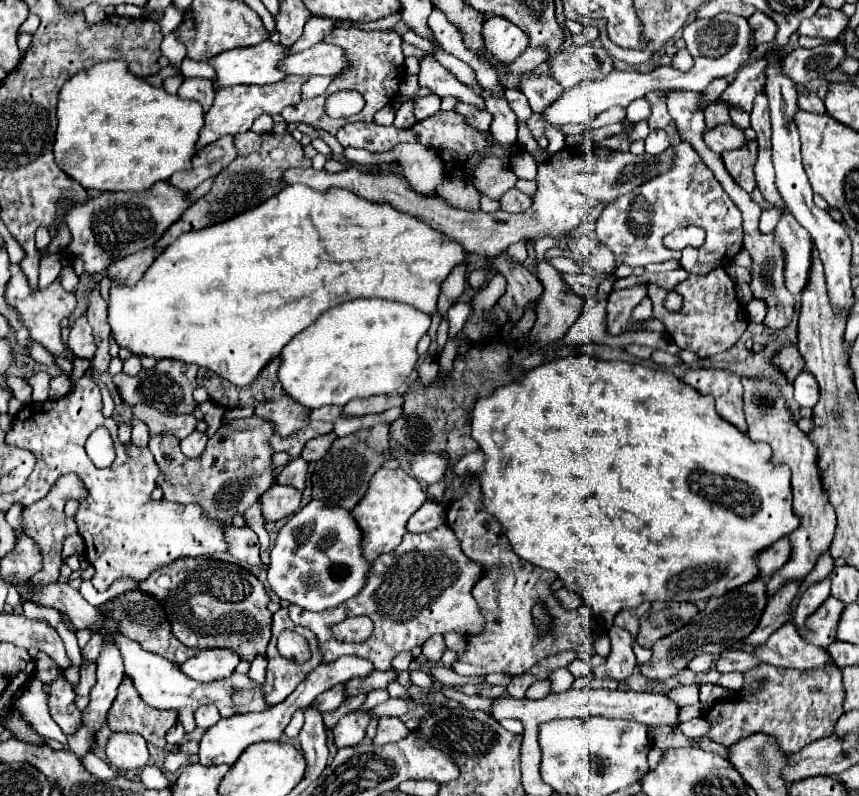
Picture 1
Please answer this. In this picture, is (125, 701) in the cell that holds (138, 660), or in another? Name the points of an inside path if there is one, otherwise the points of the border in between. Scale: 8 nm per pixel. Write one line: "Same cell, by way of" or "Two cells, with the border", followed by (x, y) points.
Two cells, with the border (126, 676), (134, 683), (136, 692), (140, 694), (140, 698), (148, 706), (151, 706), (153, 709), (175, 710), (175, 713), (178, 715), (177, 722)

